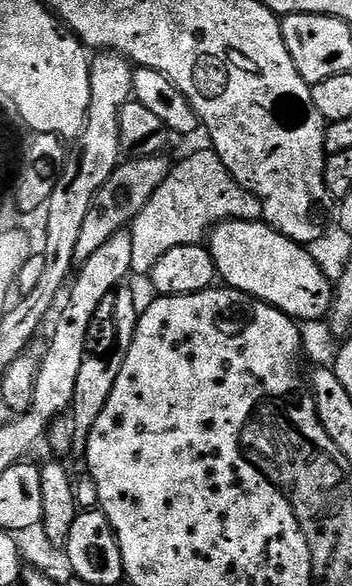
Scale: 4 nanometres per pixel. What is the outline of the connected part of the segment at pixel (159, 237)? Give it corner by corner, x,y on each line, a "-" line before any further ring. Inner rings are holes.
213,149
194,151
187,159
171,166
165,181
152,193
144,209
129,226
132,237
131,272
136,276
149,276
150,270
168,253
180,245
201,244
220,223
229,219
262,219
262,206
258,198
244,189
228,173
224,161

